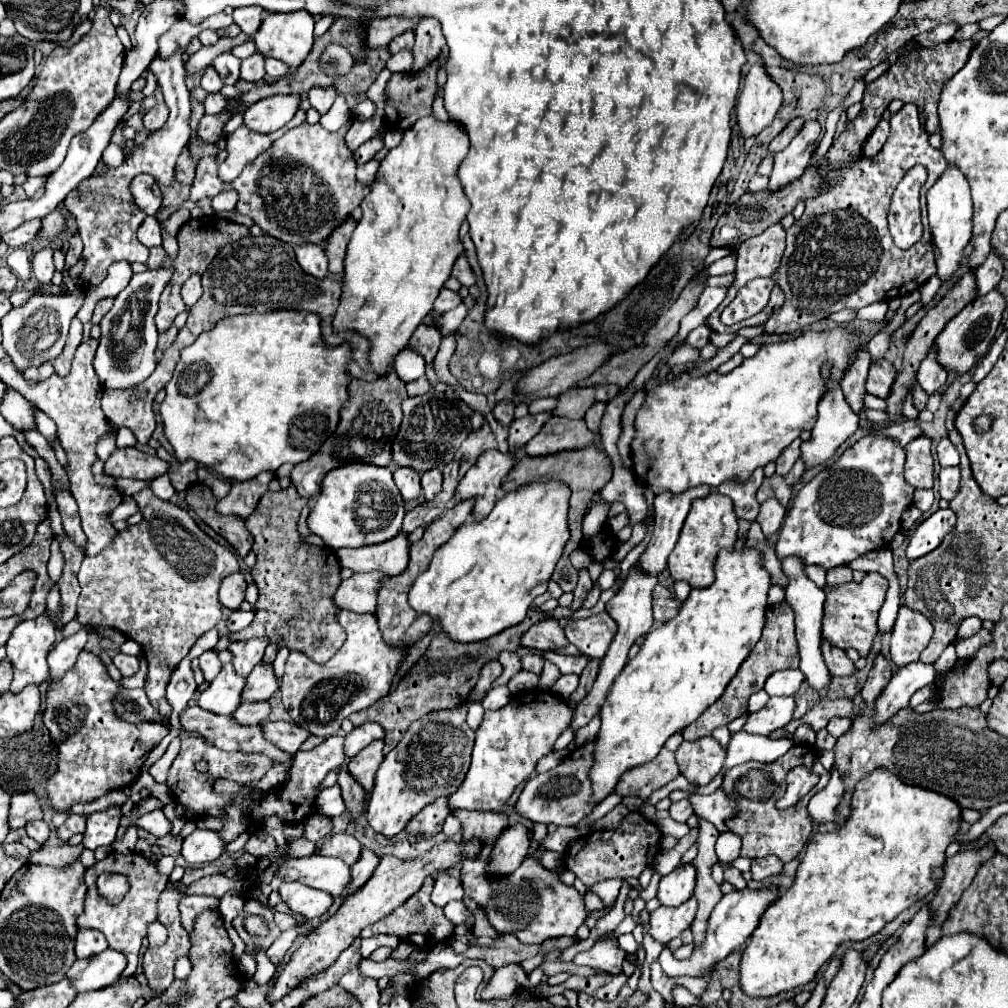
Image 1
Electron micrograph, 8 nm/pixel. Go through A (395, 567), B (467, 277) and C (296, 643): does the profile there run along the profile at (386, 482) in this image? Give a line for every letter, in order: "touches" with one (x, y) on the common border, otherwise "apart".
A: touches (370, 544)
B: apart
C: touches (330, 547)

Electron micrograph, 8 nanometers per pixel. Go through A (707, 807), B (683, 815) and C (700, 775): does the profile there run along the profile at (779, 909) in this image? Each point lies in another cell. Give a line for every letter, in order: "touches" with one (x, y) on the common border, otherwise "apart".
A: apart
B: apart
C: apart

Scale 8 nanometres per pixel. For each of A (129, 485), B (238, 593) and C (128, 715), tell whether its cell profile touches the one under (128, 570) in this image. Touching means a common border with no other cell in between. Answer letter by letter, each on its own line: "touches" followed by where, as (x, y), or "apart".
A: touches (140, 490)
B: touches (220, 586)
C: touches (153, 705)

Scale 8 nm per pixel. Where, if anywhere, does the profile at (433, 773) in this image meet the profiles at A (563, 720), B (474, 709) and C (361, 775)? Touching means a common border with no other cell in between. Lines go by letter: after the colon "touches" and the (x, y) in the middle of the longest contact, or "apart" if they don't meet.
A: touches (469, 766)
B: touches (466, 720)
C: touches (376, 772)

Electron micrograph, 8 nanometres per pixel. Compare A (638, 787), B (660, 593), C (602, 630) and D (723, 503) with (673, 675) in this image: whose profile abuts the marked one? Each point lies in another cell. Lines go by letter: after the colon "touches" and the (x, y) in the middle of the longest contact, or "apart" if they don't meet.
A: touches (637, 766)
B: touches (676, 614)
C: apart
D: touches (713, 568)

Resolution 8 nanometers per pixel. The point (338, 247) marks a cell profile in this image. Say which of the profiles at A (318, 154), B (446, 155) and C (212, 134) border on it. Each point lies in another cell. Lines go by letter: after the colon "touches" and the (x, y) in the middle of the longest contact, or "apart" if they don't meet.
A: touches (335, 229)
B: touches (346, 249)
C: apart

